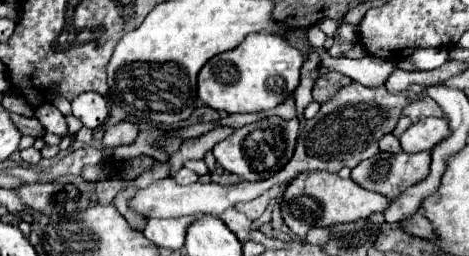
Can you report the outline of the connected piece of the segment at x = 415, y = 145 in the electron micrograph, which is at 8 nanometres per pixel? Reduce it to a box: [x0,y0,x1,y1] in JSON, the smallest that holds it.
[400,118,448,152]

